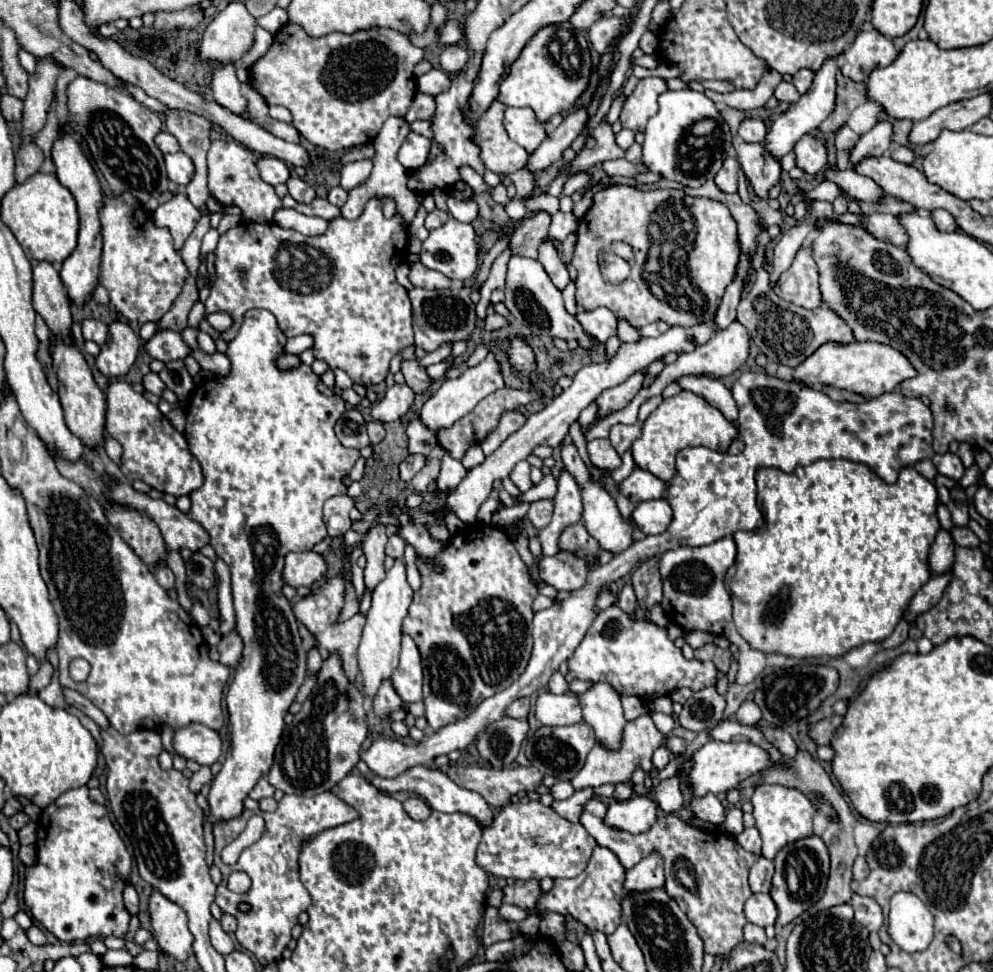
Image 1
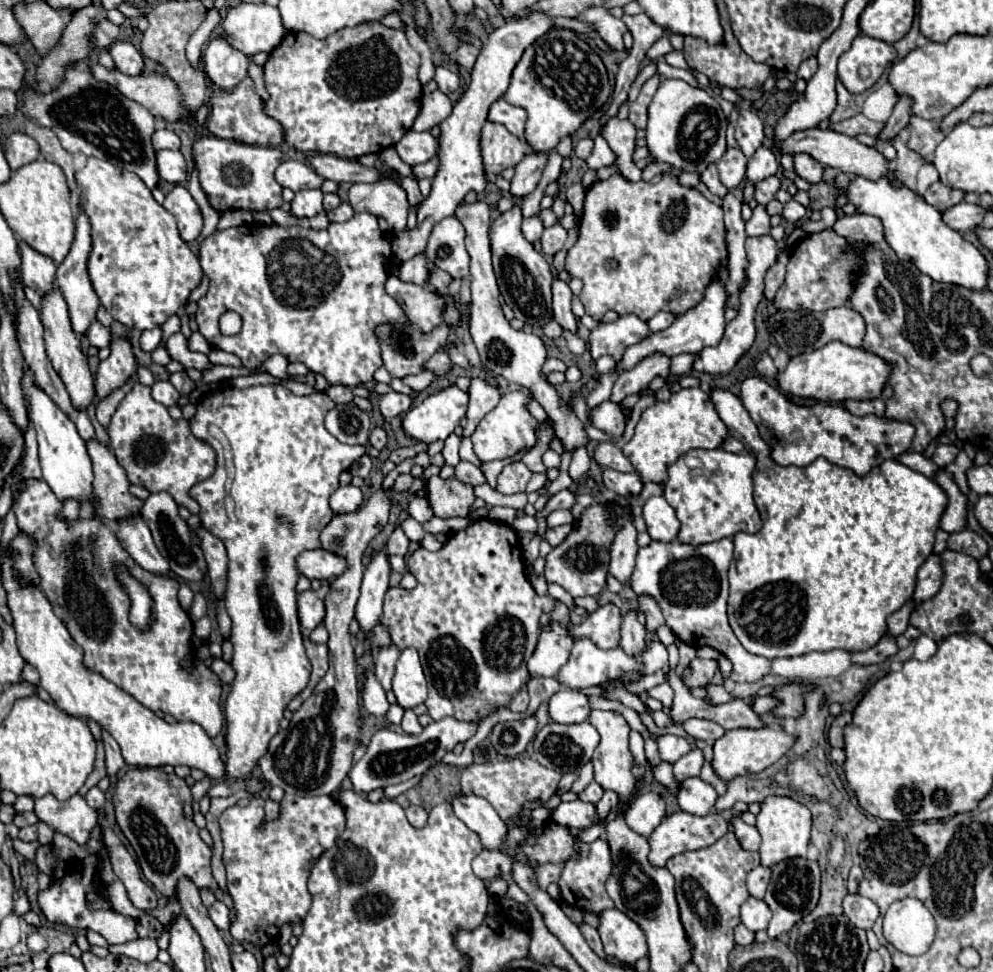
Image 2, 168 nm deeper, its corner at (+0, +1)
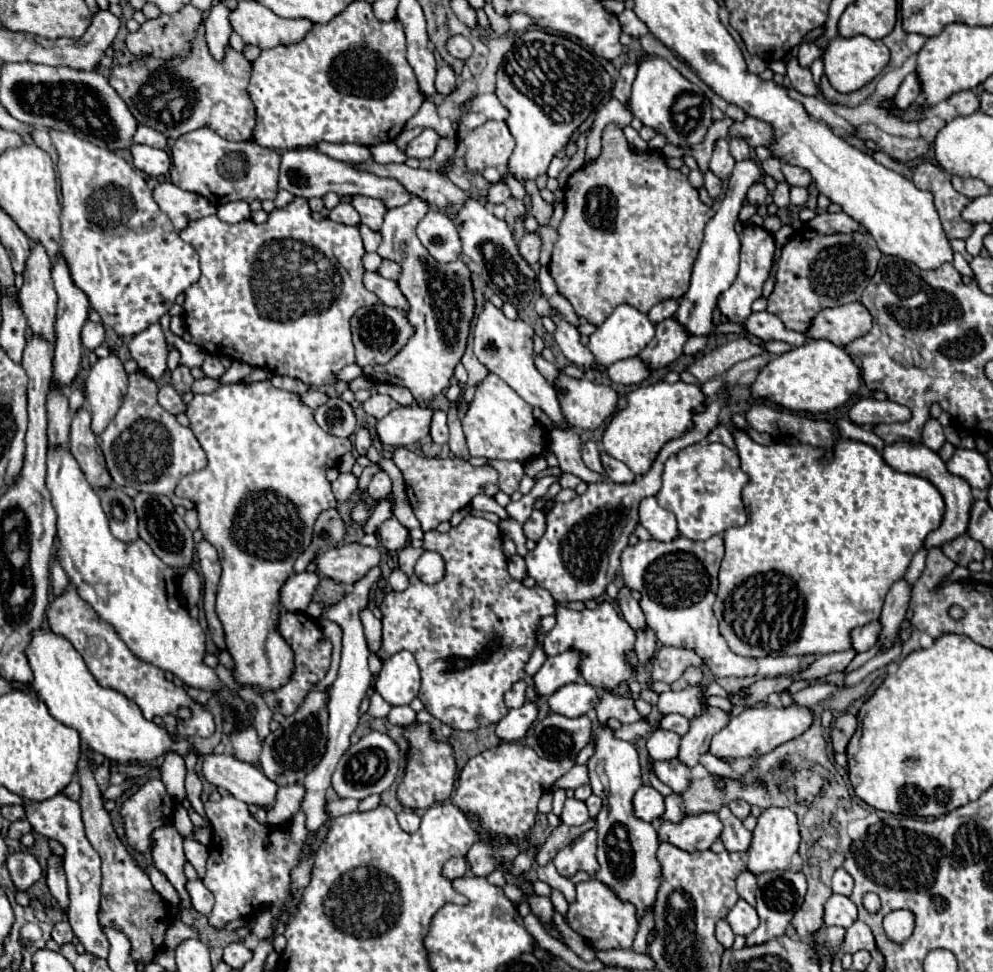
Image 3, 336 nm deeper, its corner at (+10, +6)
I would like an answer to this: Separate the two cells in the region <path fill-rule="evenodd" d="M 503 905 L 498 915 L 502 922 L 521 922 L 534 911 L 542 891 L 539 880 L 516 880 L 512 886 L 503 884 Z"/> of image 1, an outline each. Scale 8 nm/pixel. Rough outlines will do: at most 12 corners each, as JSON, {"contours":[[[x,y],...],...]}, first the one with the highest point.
{"contours":[[[539,880],[503,884],[503,904],[534,911]],[[503,904],[498,909],[502,922],[521,922],[530,911]]]}

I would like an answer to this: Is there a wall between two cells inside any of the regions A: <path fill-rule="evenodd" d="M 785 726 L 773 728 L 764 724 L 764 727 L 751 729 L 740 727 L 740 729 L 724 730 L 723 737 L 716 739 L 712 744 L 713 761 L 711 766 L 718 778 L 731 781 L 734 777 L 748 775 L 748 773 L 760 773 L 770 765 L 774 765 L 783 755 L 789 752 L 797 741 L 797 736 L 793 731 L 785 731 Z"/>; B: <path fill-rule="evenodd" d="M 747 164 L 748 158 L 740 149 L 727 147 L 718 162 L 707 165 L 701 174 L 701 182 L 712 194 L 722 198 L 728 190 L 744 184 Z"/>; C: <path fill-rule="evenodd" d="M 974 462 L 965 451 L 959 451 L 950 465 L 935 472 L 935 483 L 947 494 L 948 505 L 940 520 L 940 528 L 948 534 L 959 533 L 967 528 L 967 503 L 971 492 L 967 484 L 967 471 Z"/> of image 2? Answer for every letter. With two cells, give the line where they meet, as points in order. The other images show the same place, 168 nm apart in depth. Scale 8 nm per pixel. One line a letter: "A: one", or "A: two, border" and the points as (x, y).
A: one
B: two, border (716, 163), (719, 180), (727, 190)
C: two, border (944, 469), (952, 474), (957, 486), (969, 495)

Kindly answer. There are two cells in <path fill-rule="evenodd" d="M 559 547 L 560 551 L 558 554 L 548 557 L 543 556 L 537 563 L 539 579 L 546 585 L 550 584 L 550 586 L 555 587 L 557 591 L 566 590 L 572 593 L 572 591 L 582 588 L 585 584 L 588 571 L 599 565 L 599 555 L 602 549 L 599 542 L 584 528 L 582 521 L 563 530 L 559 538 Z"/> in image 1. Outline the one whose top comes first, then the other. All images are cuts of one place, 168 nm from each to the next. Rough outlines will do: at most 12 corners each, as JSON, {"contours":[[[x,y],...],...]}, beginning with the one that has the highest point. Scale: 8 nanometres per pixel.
{"contours":[[[582,521],[568,526],[560,550],[599,565],[599,542]],[[563,550],[543,556],[540,581],[572,593],[588,577],[587,561]]]}

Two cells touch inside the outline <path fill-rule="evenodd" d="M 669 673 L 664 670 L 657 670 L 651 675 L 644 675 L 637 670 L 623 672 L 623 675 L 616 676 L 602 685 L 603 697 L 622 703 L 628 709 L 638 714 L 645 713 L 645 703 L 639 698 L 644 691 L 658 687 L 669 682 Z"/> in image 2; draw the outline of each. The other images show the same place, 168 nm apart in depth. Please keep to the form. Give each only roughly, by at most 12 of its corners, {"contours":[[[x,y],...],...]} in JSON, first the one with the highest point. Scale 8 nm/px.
{"contours":[[[623,672],[602,685],[603,697],[622,703],[638,714],[645,703],[629,690],[642,673]],[[664,670],[642,676],[629,684],[635,694],[649,692],[653,687],[668,683],[670,676]]]}

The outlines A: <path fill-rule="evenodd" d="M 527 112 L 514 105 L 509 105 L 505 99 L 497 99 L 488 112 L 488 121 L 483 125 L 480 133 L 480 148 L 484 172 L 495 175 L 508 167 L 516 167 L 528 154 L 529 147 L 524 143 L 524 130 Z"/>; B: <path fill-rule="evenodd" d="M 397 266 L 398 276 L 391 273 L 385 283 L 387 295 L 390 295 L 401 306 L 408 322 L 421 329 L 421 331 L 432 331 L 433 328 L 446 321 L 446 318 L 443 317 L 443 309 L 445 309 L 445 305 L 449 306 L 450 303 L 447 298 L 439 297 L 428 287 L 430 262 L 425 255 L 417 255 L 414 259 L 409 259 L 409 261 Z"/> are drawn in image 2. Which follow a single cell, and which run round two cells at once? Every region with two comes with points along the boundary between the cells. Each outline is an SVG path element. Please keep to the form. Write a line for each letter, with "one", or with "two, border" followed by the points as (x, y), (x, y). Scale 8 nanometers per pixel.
A: two, border (488, 121), (502, 124), (523, 142)
B: two, border (398, 275), (402, 280), (427, 286)

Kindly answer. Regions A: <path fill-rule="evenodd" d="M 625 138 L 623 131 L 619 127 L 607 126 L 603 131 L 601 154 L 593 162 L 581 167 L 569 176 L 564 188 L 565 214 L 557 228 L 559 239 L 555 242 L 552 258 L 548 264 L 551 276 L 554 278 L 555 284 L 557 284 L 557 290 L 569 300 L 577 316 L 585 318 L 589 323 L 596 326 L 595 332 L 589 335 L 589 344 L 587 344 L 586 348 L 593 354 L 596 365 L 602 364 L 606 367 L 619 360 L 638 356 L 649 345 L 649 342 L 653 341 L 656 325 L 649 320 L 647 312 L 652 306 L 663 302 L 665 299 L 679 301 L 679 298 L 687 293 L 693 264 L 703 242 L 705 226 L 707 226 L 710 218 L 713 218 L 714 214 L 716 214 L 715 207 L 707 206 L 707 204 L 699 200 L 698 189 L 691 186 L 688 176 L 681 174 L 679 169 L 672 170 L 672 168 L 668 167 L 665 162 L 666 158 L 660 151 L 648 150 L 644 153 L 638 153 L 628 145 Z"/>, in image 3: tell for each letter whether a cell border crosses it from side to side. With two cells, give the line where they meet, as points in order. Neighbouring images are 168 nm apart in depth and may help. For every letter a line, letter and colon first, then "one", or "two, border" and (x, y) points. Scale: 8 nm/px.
A: two, border (646, 314), (632, 305), (621, 303), (596, 326)

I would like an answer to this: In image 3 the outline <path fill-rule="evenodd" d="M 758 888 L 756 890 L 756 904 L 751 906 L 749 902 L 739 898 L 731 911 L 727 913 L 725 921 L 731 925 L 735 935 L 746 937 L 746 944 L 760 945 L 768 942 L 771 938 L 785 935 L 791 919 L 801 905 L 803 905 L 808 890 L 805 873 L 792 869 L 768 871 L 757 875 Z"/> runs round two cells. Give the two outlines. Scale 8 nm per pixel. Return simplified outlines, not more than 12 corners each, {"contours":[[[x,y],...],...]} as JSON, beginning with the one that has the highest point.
{"contours":[[[805,873],[758,874],[760,923],[748,946],[785,935],[808,890]],[[741,897],[724,920],[745,937],[760,923],[757,909]]]}

